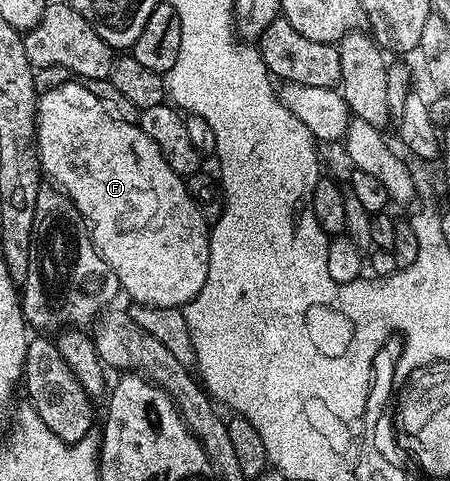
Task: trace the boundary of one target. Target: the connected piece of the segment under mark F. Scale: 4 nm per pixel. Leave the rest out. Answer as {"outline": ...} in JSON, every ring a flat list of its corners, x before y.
{"outline":[[69,80,52,86,39,95,36,103,36,147,43,177,63,190,68,195,68,199,78,208,78,212,84,217,84,224,88,227,88,234,97,252,106,260,106,264,110,264,114,276,118,276,121,291,125,295,128,293,133,298,131,300,133,303,141,306,161,306,163,310,171,310,187,306,190,299,200,293,200,289,206,284,210,260,209,223,190,196,187,181,181,174,174,172,170,164,166,164,162,152,158,152,158,144,154,144,154,140,150,140,150,136,146,136,146,132,142,132,137,123,127,122,110,113,102,104,102,100,98,100,98,96,94,96,94,92,90,92,90,88,83,81]]}

